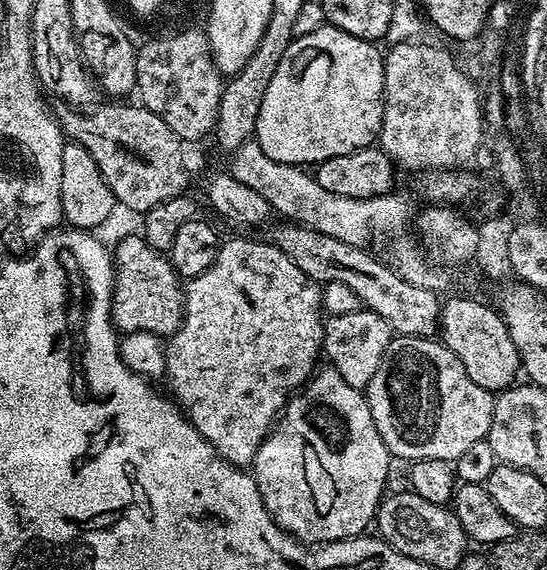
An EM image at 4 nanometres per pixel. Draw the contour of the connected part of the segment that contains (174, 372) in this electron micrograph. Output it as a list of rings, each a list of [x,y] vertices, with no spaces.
[[[232,239],[228,244],[225,242],[219,248],[215,263],[200,276],[187,280],[183,292],[184,322],[174,334],[167,336],[164,347],[164,374],[169,387],[167,390],[176,406],[192,422],[194,429],[198,429],[198,433],[222,458],[230,461],[236,467],[247,468],[254,461],[258,449],[263,445],[264,438],[271,432],[278,416],[287,407],[289,399],[312,378],[317,370],[316,358],[321,358],[324,346],[325,320],[320,319],[320,315],[322,316],[321,284],[306,277],[306,273],[302,273],[302,269],[298,269],[298,265],[294,265],[294,261],[290,261],[290,257],[286,257],[286,253],[282,253],[282,249],[273,242],[255,243],[252,239]]]

